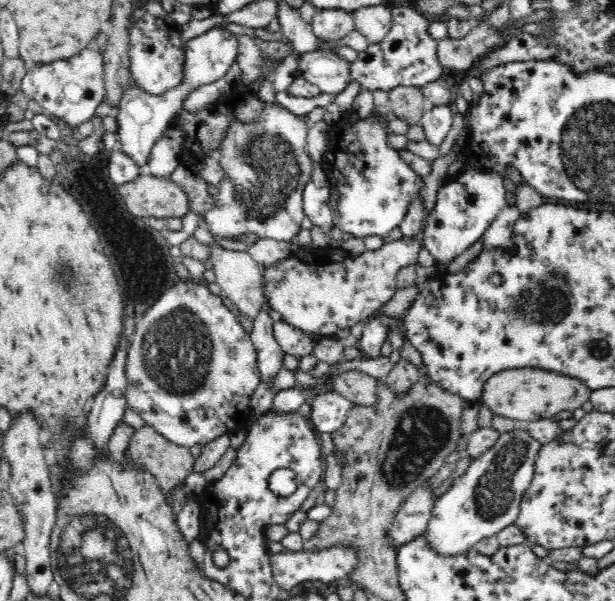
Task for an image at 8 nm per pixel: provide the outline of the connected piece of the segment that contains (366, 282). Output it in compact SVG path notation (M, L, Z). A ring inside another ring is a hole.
M402 237L400 240L384 243L376 250L368 250L358 256L351 256L336 248L328 246L323 253L312 254L312 262L308 258L288 257L275 265L265 267L263 271L263 288L269 308L280 312L281 320L288 325L310 335L335 337L338 330L351 328L359 322L366 322L376 316L379 310L394 296L399 289L396 276L400 268L416 265L418 252L423 248L419 237Z

